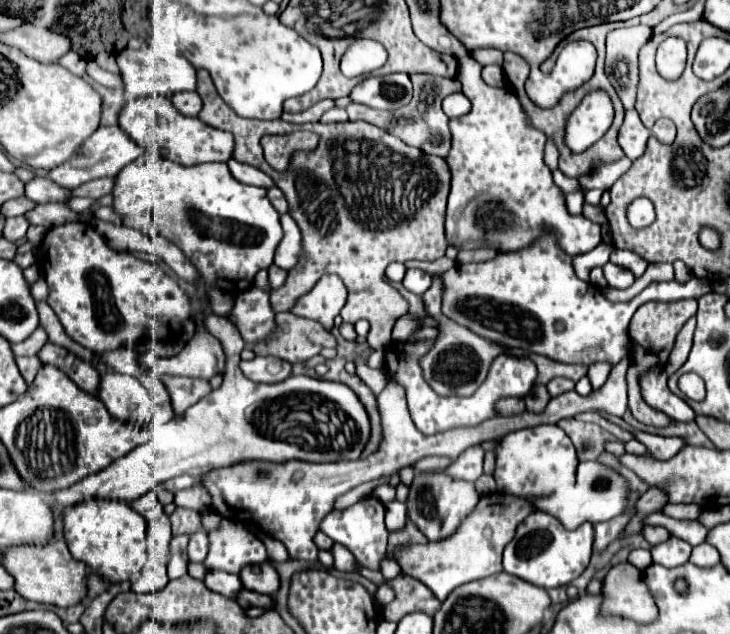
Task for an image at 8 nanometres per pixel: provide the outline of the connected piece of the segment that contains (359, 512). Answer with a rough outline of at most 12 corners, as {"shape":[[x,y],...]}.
{"shape":[[375,495],[319,525],[359,565],[379,571],[387,551],[385,507]]}

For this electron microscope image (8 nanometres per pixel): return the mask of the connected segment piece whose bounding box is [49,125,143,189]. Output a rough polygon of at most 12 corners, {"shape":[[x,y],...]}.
{"shape":[[119,125],[99,127],[83,151],[49,171],[61,187],[117,175],[143,155]]}

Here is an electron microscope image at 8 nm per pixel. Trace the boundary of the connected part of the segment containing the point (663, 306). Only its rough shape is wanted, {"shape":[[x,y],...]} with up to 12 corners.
{"shape":[[697,301],[645,303],[635,311],[627,371],[629,409],[645,425],[671,419],[649,407],[641,375],[669,361]]}

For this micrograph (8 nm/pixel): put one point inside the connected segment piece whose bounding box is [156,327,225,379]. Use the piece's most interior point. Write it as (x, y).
(203, 357)

